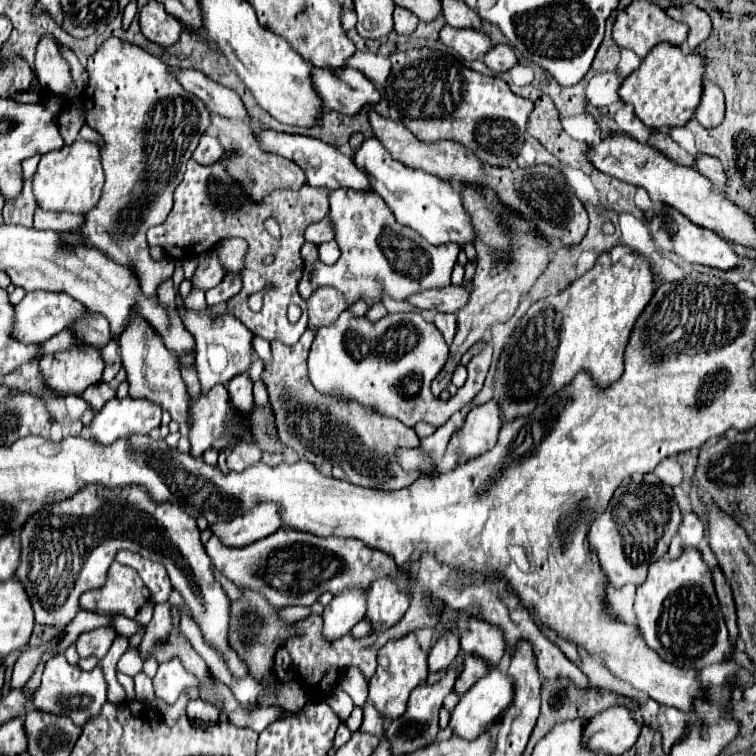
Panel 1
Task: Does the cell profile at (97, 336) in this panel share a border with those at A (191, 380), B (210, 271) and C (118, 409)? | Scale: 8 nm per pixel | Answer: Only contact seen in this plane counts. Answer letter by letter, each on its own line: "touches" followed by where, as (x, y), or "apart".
A: apart
B: apart
C: apart

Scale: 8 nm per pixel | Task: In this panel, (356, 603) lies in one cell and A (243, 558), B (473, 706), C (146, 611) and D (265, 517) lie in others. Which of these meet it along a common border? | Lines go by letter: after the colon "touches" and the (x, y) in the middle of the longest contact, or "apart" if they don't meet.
A: touches (350, 588)
B: apart
C: apart
D: apart

